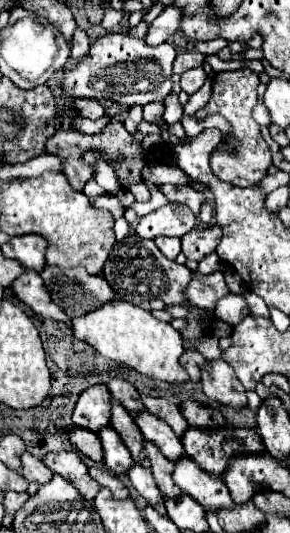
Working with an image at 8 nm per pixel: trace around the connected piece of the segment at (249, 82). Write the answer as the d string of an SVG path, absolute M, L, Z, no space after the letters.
M241 68L233 72L217 72L213 78L213 94L209 104L195 114L197 120L207 118L209 114L221 114L231 124L229 136L237 138L239 144L231 148L231 152L213 152L211 166L219 178L235 186L251 186L263 180L267 176L267 168L271 166L269 144L263 140L259 124L251 116L253 106L257 104L257 84L259 84L259 76L249 68Z

